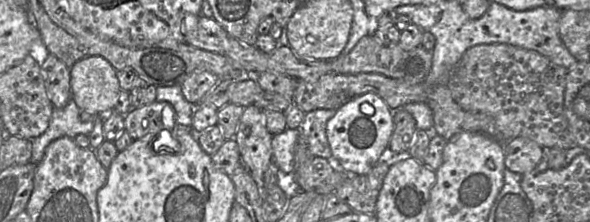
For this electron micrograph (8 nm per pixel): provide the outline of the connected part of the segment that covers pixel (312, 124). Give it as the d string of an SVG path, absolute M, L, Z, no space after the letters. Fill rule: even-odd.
M317 109L305 113L304 119L297 128L304 138L313 157L333 158L326 136L326 125L336 113L333 109Z

